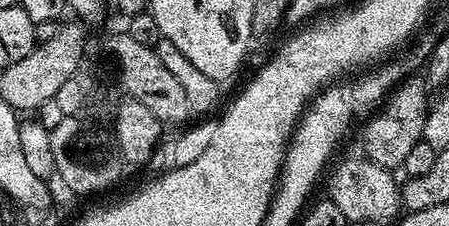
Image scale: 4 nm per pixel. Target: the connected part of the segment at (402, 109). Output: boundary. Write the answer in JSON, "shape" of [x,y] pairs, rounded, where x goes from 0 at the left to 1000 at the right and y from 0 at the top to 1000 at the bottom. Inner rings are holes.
{"shape":[[[935,341],[906,345],[866,416],[851,478],[822,513],[811,544],[808,655],[815,704],[855,743],[880,752],[900,730],[915,659],[933,637],[942,611],[951,500],[960,482],[960,451],[951,442],[955,398]]]}

